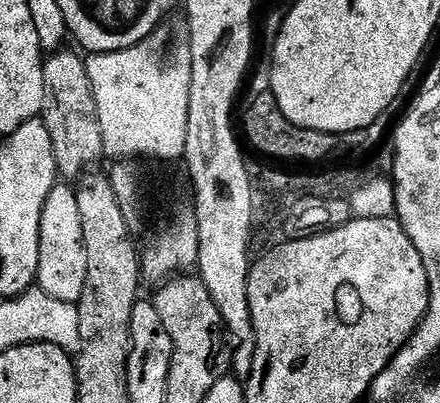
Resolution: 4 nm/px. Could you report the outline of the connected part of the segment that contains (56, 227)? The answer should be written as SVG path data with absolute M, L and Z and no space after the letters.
M59 182L54 185L52 194L48 194L40 218L40 266L36 284L44 290L44 294L52 294L52 298L60 298L60 302L77 304L80 294L84 294L84 282L88 282L88 254L84 254L84 229L80 226L80 202L77 191L69 183Z

